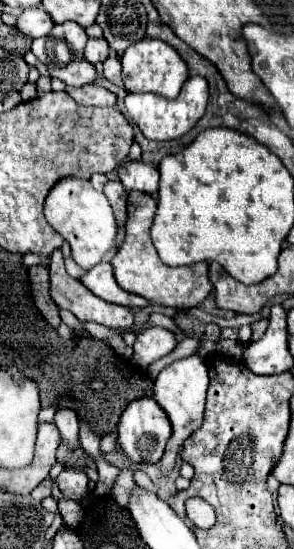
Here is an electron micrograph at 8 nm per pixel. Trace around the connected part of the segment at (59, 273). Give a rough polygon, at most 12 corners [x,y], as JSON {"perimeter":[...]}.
{"perimeter":[[60,249],[50,255],[50,293],[80,321],[132,327],[128,307],[96,299],[68,277]]}

